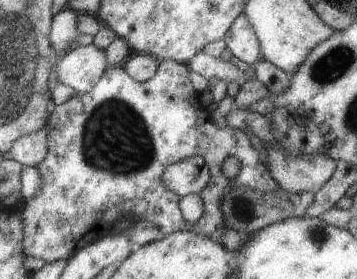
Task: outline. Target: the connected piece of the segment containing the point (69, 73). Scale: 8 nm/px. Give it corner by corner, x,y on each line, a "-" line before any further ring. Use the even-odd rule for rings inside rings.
89,44
70,50
56,67
56,77
74,92
91,91
109,68
106,51

